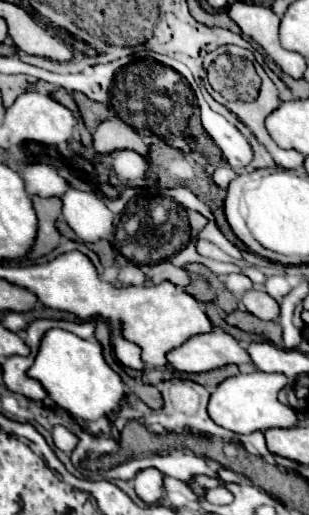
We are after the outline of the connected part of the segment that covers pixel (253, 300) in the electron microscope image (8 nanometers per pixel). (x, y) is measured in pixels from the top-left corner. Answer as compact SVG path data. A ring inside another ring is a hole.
M247 290L241 302L253 316L261 320L275 320L279 316L279 304L263 290Z

